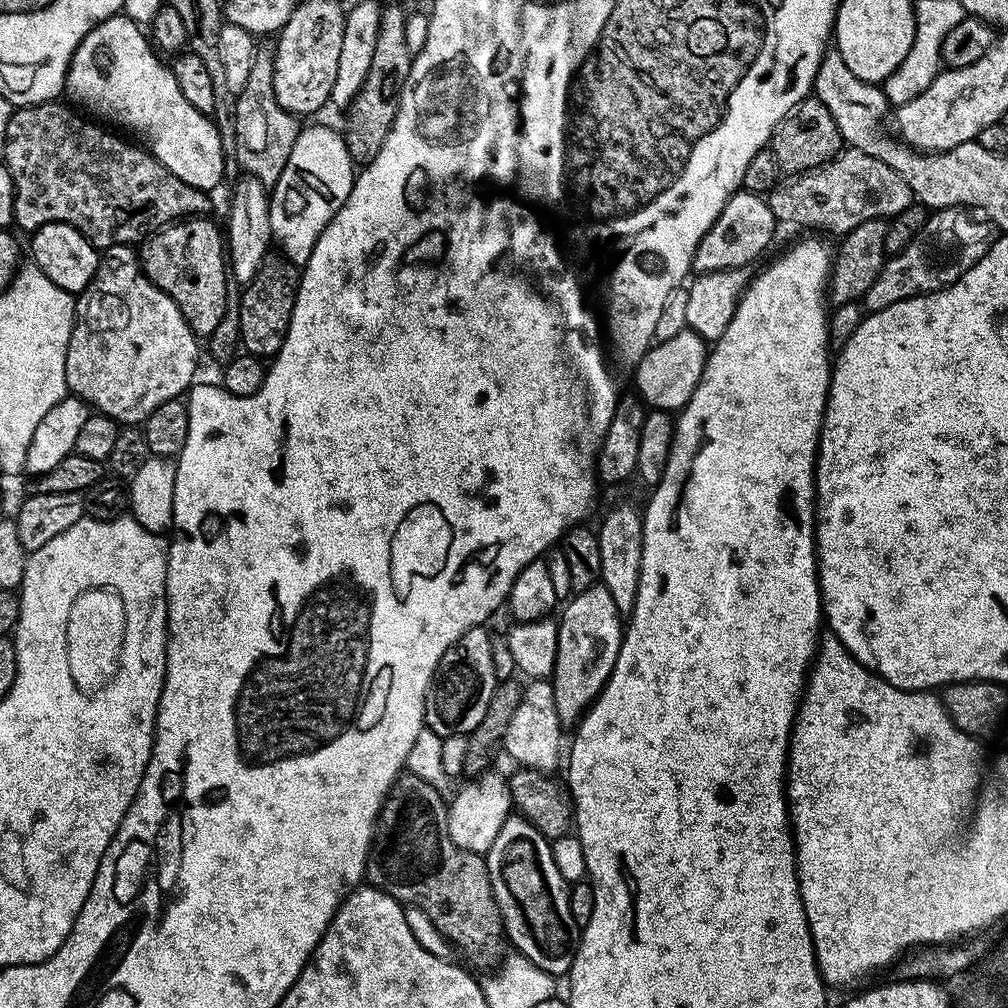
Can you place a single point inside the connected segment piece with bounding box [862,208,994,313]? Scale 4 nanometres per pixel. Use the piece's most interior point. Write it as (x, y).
(954, 239)

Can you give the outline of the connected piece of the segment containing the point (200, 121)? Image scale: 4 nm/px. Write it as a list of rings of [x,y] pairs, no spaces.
[[[131,20],[128,24],[128,32],[116,32],[116,48],[108,48],[108,52],[104,52],[104,48],[92,48],[92,56],[96,56],[96,52],[100,52],[100,76],[96,76],[96,80],[76,80],[76,84],[66,84],[66,96],[69,96],[67,97],[69,101],[77,100],[72,102],[79,105],[81,109],[84,107],[85,113],[93,112],[88,114],[109,125],[117,124],[117,126],[112,125],[117,129],[129,128],[130,131],[137,132],[141,136],[139,139],[158,160],[168,156],[172,164],[180,164],[180,160],[188,160],[188,156],[196,156],[200,148],[222,148],[219,132],[213,121],[198,110],[194,110],[194,106],[190,106],[190,102],[182,98],[182,90],[178,90],[178,82],[172,76],[169,65],[159,60],[161,57],[154,51],[141,25]]]

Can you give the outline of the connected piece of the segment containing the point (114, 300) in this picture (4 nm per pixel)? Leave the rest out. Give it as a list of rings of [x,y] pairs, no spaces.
[[[115,244],[103,249],[96,277],[85,286],[83,292],[75,297],[75,302],[74,323],[72,333],[68,339],[68,349],[66,350],[66,382],[68,383],[68,391],[71,395],[80,397],[85,404],[95,409],[99,415],[109,416],[111,420],[115,420],[117,423],[132,426],[147,420],[151,412],[158,410],[168,400],[183,397],[188,389],[192,387],[197,379],[196,359],[200,356],[200,348],[196,345],[198,337],[196,333],[190,330],[184,315],[180,313],[174,301],[158,286],[154,286],[154,282],[150,282],[150,278],[140,266],[140,257],[135,247],[126,244]]]

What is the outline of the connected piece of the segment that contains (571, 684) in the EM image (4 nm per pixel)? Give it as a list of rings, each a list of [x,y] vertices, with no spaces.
[[[600,582],[575,593],[565,604],[568,605],[564,608],[564,617],[558,620],[556,670],[550,684],[556,689],[556,705],[561,721],[565,725],[575,725],[585,709],[600,695],[614,670],[622,639],[622,617],[610,590]]]

